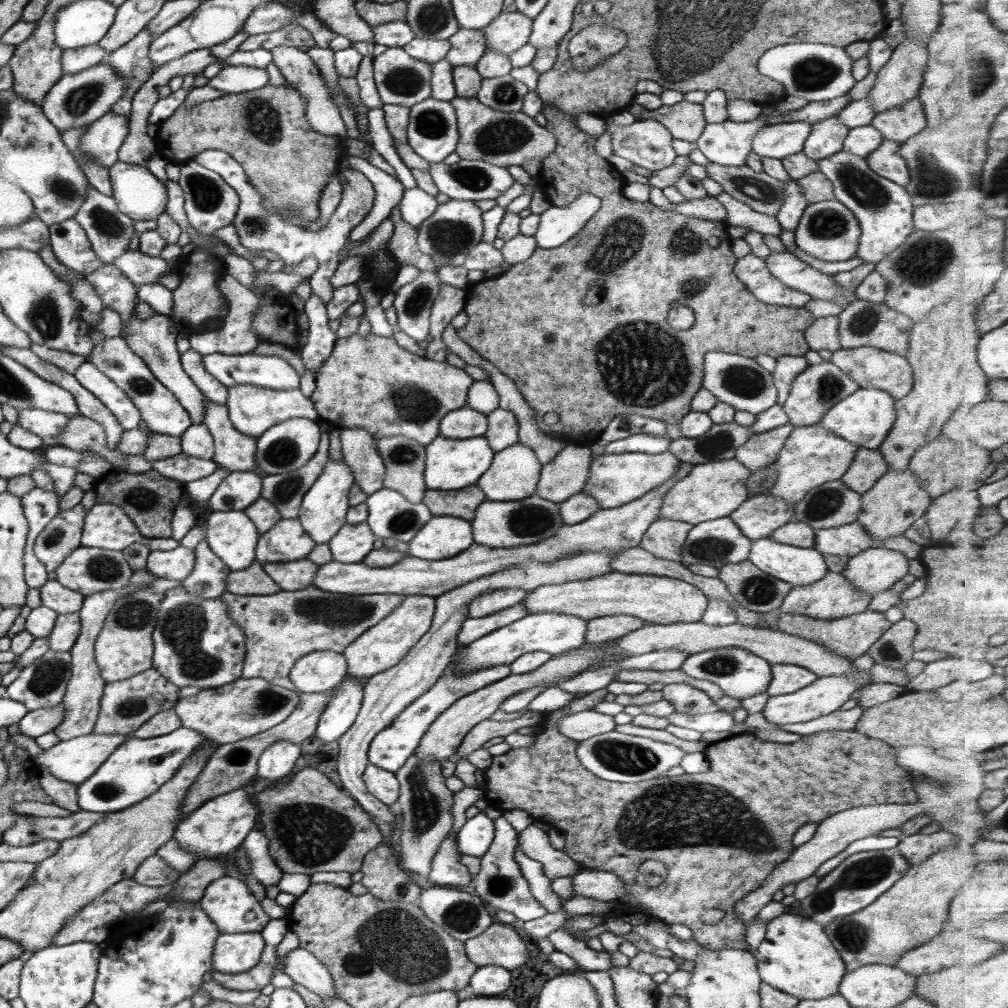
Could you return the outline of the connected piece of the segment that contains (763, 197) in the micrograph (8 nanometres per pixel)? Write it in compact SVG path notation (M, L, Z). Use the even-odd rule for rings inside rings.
M713 162L706 167L707 176L730 194L762 214L776 216L785 199L785 184L764 171L755 172L748 165L724 166Z

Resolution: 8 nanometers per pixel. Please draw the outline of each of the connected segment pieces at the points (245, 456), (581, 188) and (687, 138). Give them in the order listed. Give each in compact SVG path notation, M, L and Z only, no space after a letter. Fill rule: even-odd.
M206 399L203 423L213 436L213 461L229 471L254 471L264 478L267 474L255 465L256 439L238 432L229 419L226 405Z
M544 103L542 114L546 117L546 130L549 130L555 138L556 148L542 160L541 174L538 176L537 185L541 188L551 204L557 207L566 207L573 200L576 200L582 193L590 193L601 200L601 207L596 214L586 222L580 232L577 232L570 240L567 240L562 246L556 249L537 248L529 260L520 264L510 266L508 271L504 271L500 277L494 280L482 280L471 285L467 290L467 300L463 310L468 315L468 323L457 330L457 335L465 342L470 351L478 353L482 358L489 360L495 367L498 367L502 374L514 382L520 395L534 410L535 421L538 428L547 434L556 434L569 443L580 445L581 447L590 447L599 439L600 433L610 424L610 421L618 414L639 414L648 418L661 420L666 424L678 424L686 416L687 412L692 410L691 401L693 397L702 388L703 362L704 355L710 351L729 352L730 354L739 354L740 356L749 356L754 358L759 354L768 356L803 356L810 349L805 341L806 330L814 324L814 316L806 308L778 306L777 304L766 304L757 300L747 289L746 286L733 274L733 268L737 262L736 256L732 251L731 238L727 233L728 224L725 221L711 221L696 218L695 216L684 216L674 211L665 211L654 206L650 201L645 203L628 200L623 195L623 187L626 180L607 159L602 158L595 149L597 139L595 136L586 134L580 130L575 118L570 113L564 112L554 104ZM716 236L720 239L718 248L712 248L708 244L708 238ZM626 256L632 256L632 260L624 260ZM592 286L598 286L604 290L604 296L598 296L598 304L584 304L582 298L586 298L588 290ZM672 304L684 304L694 310L694 326L690 330L674 330L668 326L666 316ZM646 358L652 360L652 368L646 368ZM548 412L558 414L558 422L546 424L544 415Z
M682 99L672 106L660 106L657 109L646 109L633 101L626 107L637 120L652 119L661 122L673 138L694 144L706 126L703 106Z

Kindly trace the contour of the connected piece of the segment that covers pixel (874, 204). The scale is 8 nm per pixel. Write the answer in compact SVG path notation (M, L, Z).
M844 150L819 160L818 171L832 183L834 199L849 208L858 219L861 228L856 255L864 264L876 266L890 252L894 252L906 237L915 230L911 198L905 187L878 176L861 156L851 155Z

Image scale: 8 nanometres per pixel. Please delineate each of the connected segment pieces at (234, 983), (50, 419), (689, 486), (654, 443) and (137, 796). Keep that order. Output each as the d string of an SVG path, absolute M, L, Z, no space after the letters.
M260 962L246 972L224 974L222 971L211 971L212 978L230 990L262 990L271 983L273 968L265 962Z
M18 408L17 424L37 434L42 440L55 438L66 428L69 417L59 412L48 412L38 408Z
M732 457L730 460L695 464L688 476L679 480L663 496L663 505L657 519L681 520L692 526L724 518L749 499L747 480L751 471Z
M632 434L626 438L615 440L605 446L606 454L644 453L662 454L668 451L670 437L653 434Z
M184 728L154 736L138 739L129 736L124 744L112 754L86 781L77 785L78 806L81 810L99 815L119 812L141 802L158 791L162 784L170 781L194 752L206 745L206 738L196 730Z

